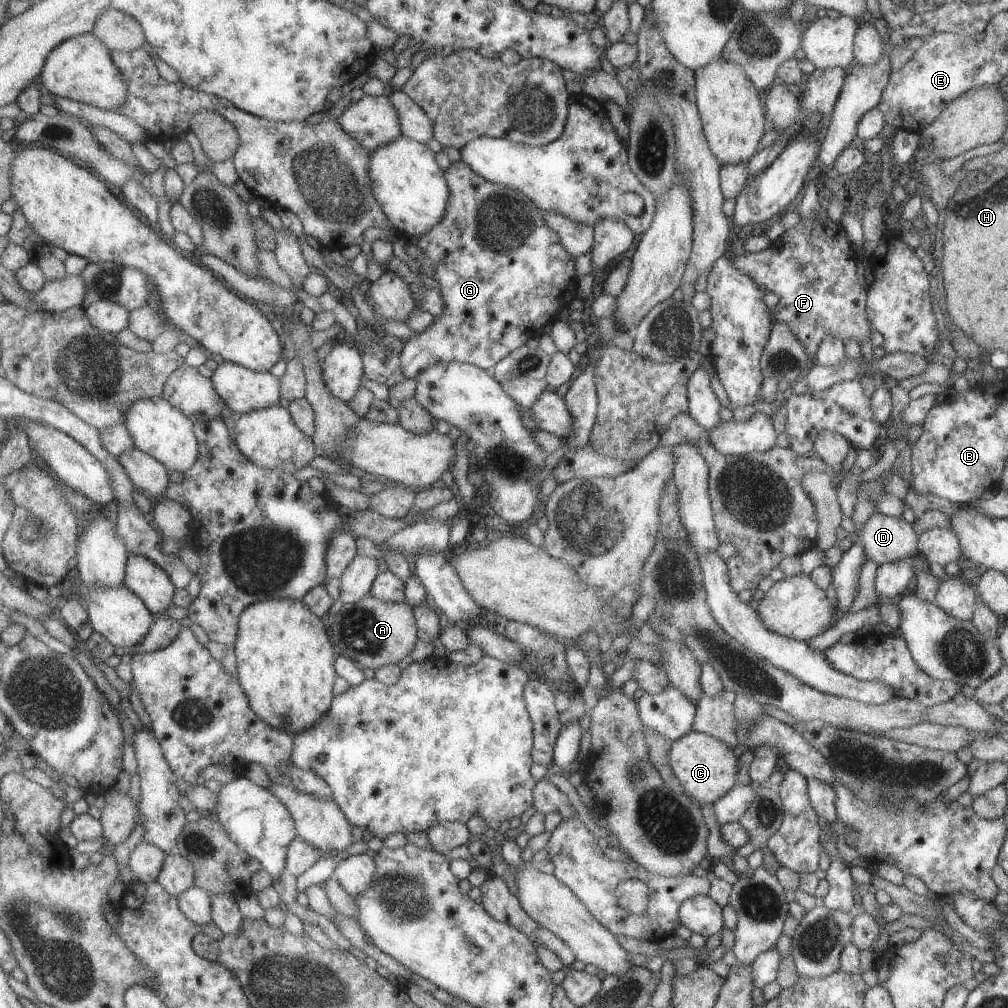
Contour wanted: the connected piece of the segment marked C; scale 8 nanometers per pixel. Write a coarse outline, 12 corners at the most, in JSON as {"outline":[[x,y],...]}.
{"outline":[[691,731],[668,761],[684,794],[713,804],[737,784],[737,750]]}

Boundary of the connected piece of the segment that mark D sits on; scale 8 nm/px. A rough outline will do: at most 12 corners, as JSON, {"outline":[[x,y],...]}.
{"outline":[[873,513],[857,542],[876,565],[917,555],[902,517]]}

